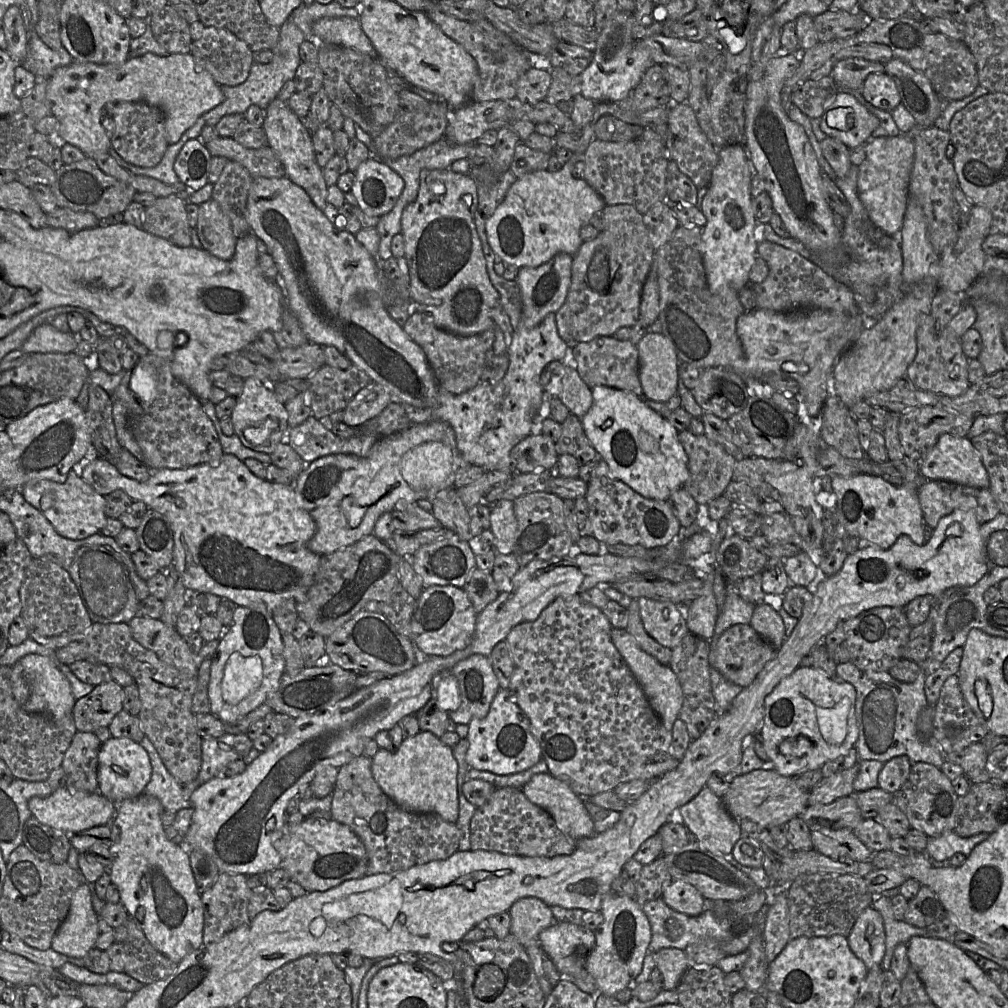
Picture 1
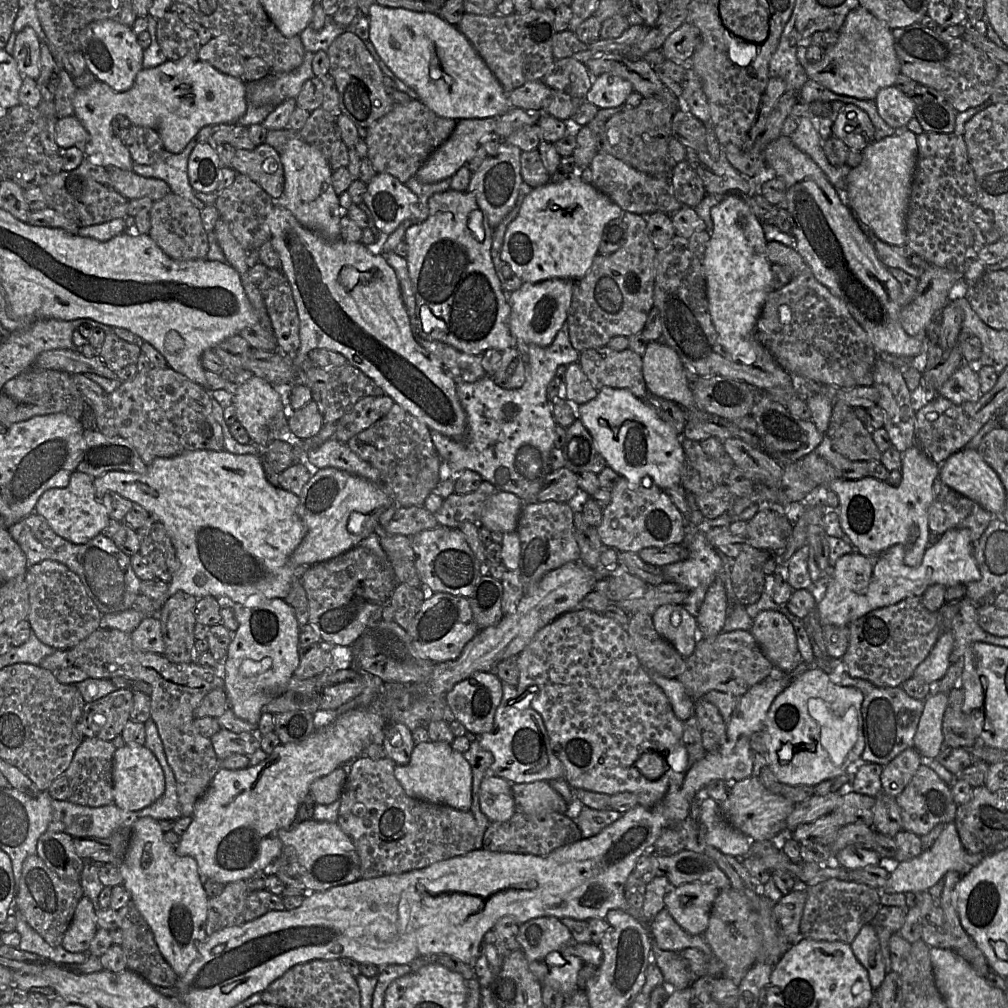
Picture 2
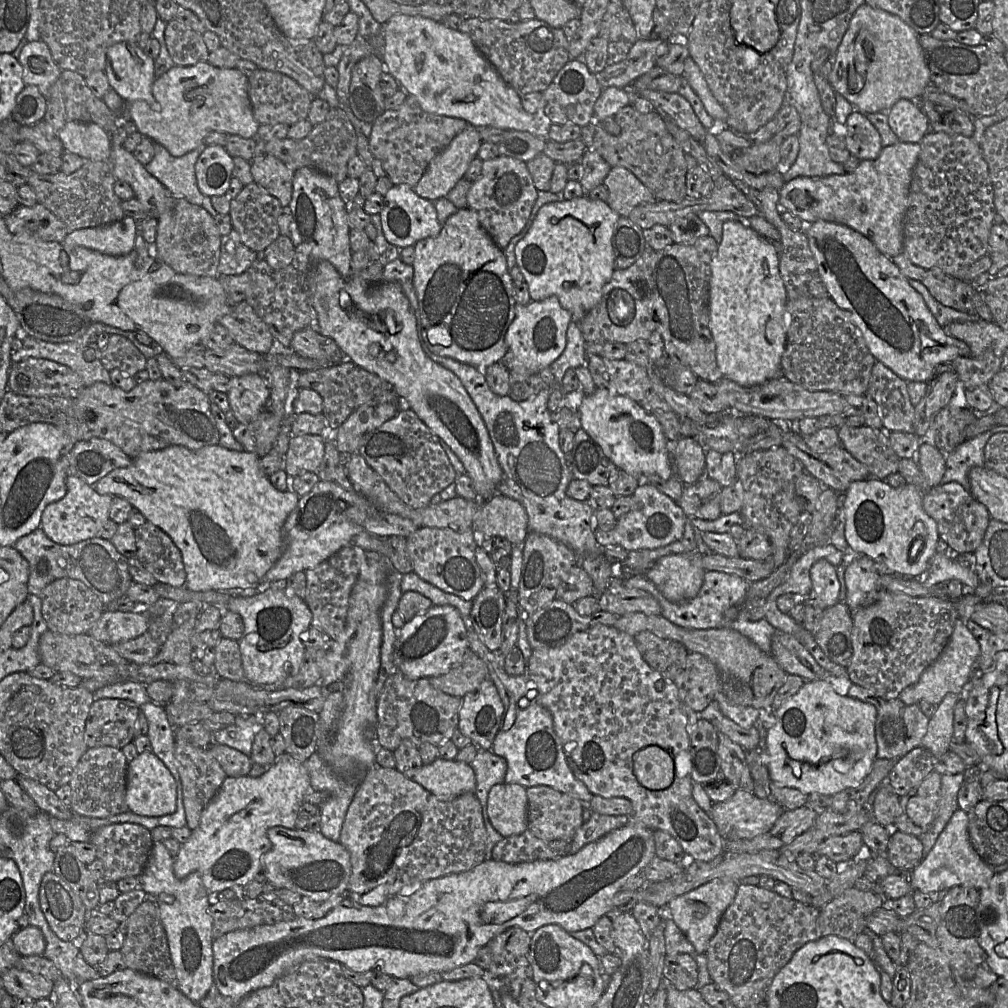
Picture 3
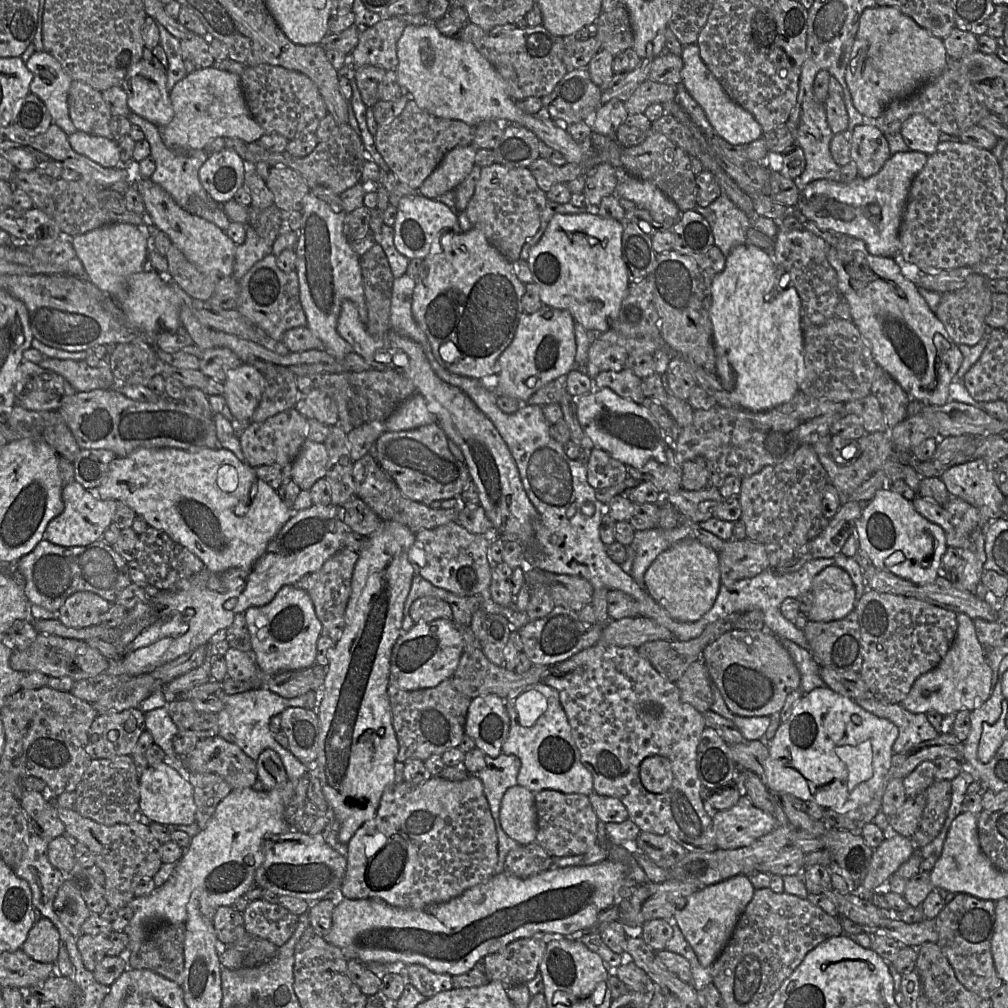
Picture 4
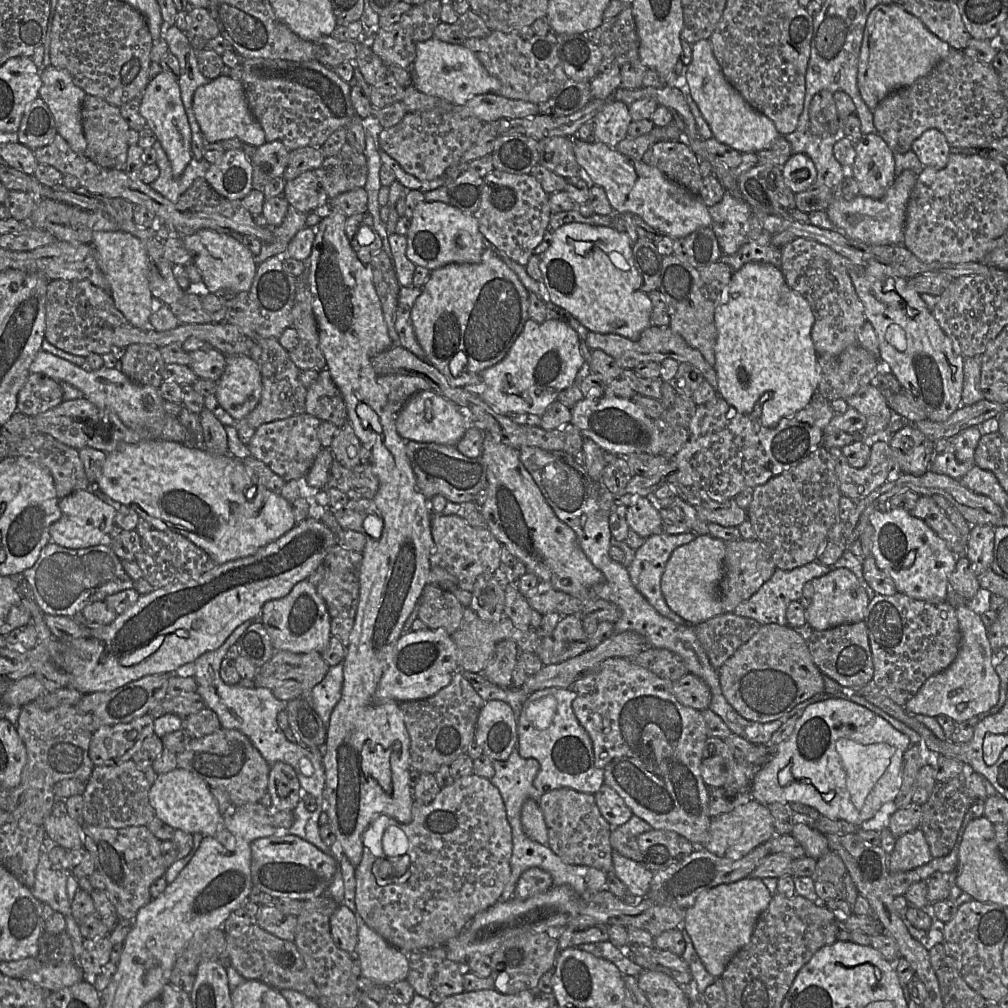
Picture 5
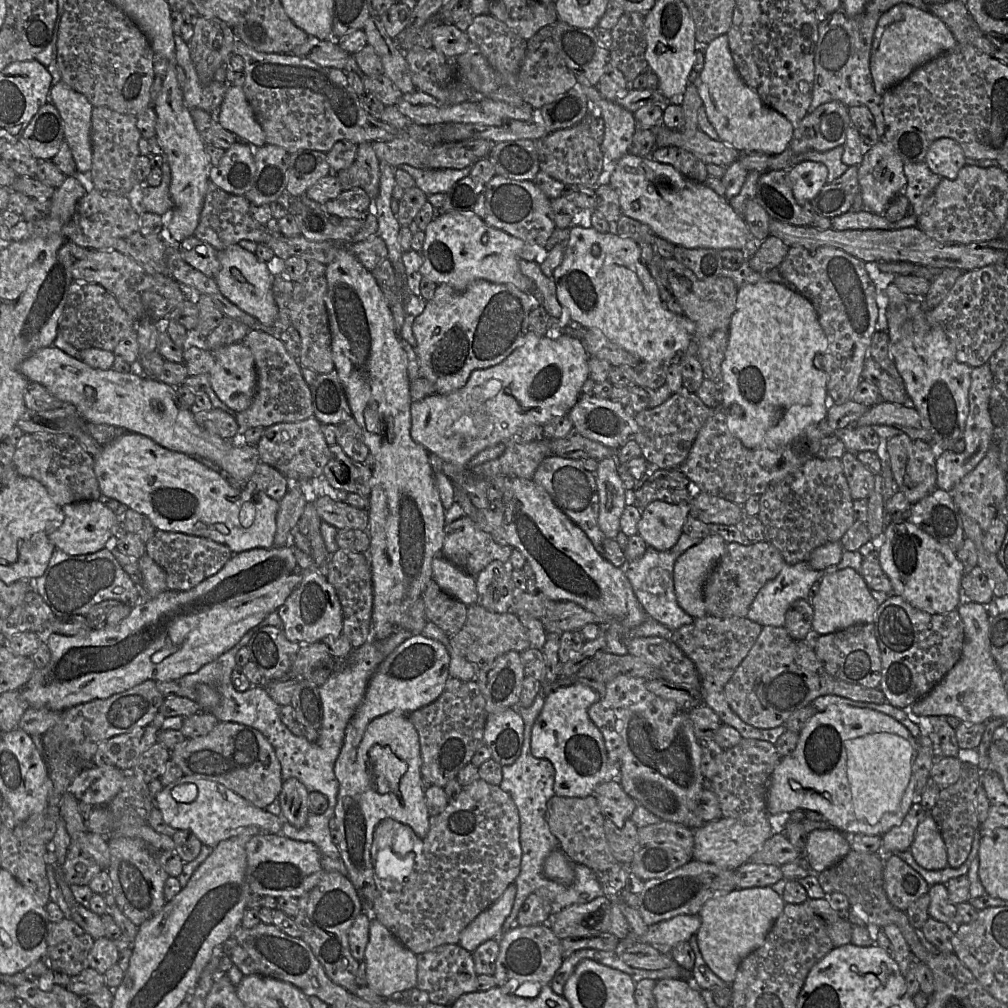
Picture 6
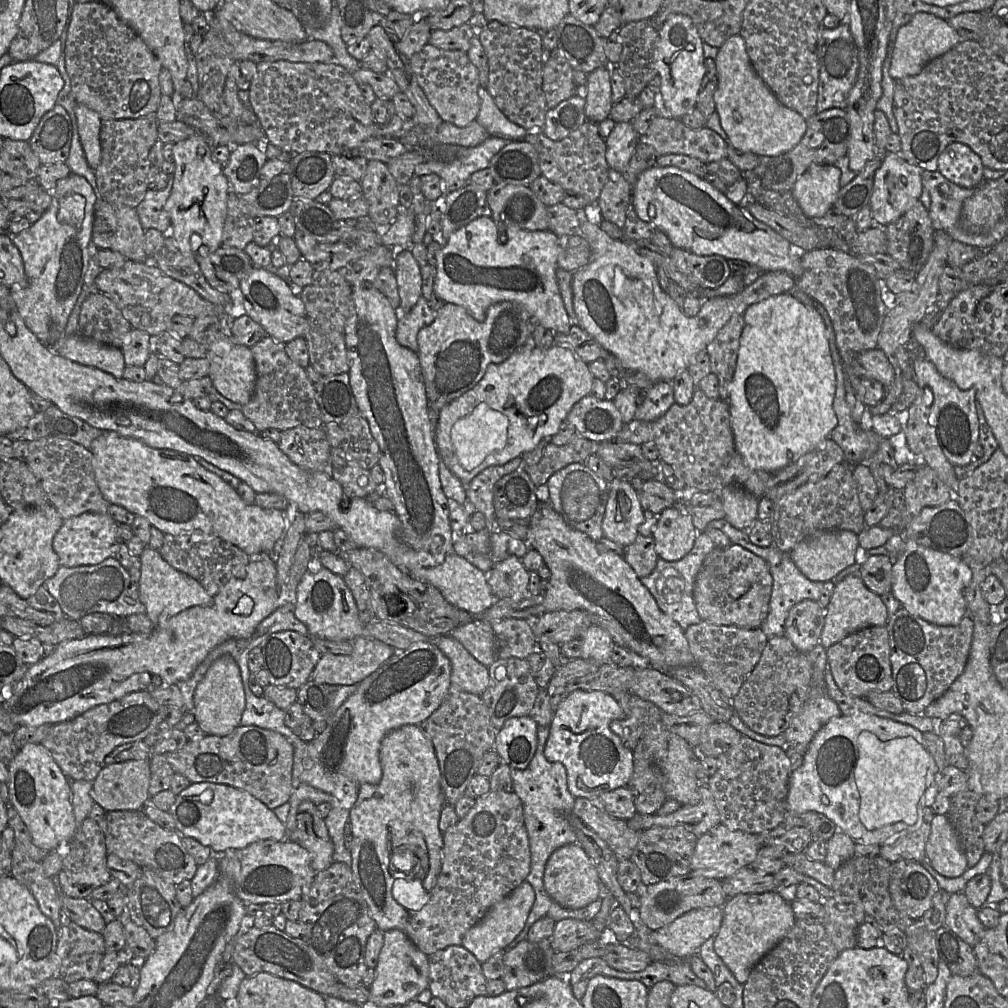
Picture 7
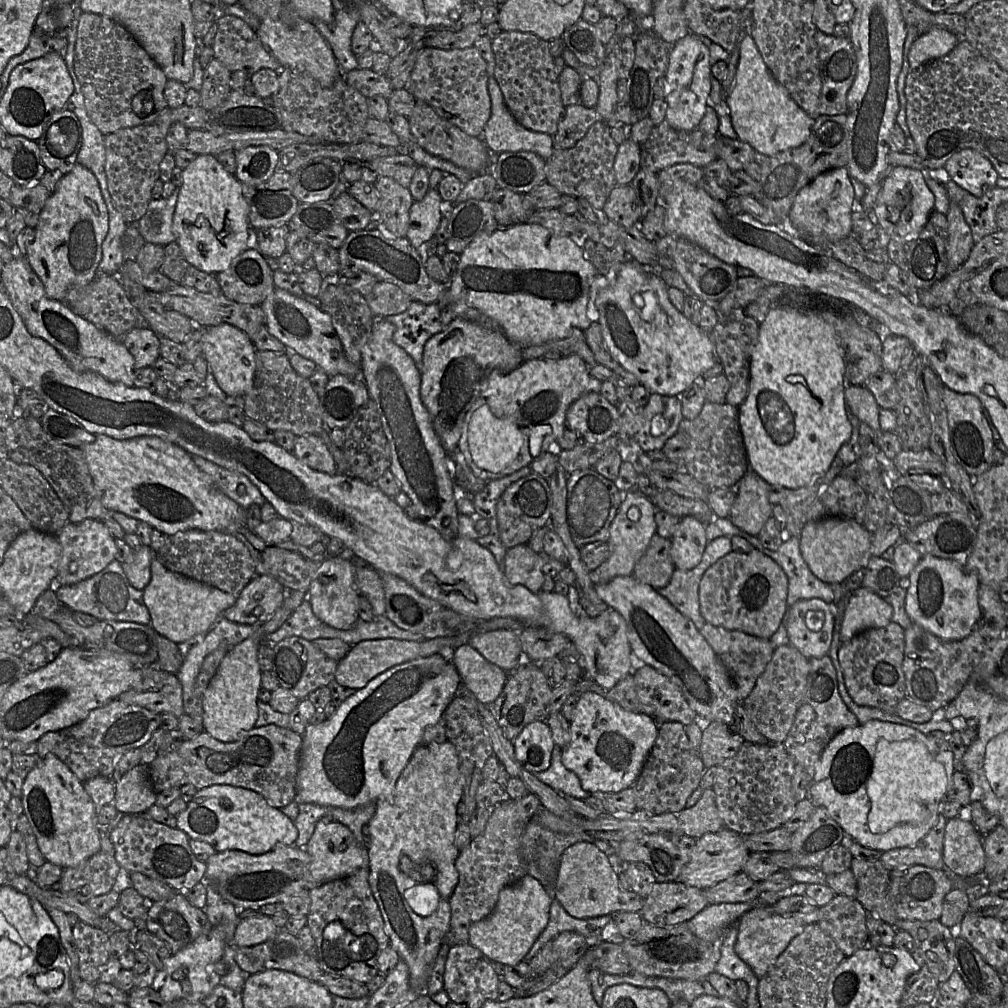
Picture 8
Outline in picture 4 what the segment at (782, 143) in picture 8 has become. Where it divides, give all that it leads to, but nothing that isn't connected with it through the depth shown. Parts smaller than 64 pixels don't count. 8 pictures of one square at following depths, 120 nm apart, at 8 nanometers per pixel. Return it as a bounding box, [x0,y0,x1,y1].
[681,43,764,145]

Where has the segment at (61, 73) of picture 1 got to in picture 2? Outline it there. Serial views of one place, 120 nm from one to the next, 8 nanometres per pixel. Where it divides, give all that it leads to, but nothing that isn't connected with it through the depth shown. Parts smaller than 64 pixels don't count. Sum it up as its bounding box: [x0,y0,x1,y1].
[73,57,247,171]

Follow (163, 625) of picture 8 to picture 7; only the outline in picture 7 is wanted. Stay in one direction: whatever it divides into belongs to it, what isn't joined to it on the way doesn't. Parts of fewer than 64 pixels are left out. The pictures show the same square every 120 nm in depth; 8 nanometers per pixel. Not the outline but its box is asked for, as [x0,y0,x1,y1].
[138,546,213,626]

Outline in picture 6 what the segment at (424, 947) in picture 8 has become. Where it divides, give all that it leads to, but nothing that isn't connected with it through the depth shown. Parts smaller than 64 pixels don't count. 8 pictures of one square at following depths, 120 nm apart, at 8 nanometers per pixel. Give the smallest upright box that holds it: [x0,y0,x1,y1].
[334,712,430,919]

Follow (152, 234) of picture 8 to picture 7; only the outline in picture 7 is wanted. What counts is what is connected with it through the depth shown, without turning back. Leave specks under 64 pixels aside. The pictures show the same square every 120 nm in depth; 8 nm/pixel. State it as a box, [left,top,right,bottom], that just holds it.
[136,175,173,235]

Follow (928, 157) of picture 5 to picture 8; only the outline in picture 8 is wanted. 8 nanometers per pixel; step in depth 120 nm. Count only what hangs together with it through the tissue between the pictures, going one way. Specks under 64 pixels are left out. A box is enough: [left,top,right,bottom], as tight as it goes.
[944,148,1000,196]

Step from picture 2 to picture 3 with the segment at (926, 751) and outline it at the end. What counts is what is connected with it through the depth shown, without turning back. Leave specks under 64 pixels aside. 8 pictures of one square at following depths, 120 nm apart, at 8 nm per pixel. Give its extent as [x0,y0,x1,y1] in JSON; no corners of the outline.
[921,694,961,758]

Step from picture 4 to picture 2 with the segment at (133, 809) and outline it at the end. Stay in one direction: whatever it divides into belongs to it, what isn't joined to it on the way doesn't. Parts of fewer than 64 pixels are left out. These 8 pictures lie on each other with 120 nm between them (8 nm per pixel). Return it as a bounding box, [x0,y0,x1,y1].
[65,738,116,807]

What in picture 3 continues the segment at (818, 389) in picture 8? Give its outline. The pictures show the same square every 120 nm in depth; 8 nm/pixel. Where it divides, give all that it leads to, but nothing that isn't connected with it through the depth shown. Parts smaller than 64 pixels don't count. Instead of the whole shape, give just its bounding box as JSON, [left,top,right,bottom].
[709,221,791,387]

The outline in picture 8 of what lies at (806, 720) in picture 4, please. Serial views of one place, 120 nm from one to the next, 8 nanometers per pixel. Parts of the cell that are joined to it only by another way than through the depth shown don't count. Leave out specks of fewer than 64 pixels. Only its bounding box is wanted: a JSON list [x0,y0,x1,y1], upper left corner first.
[809,720,956,852]

